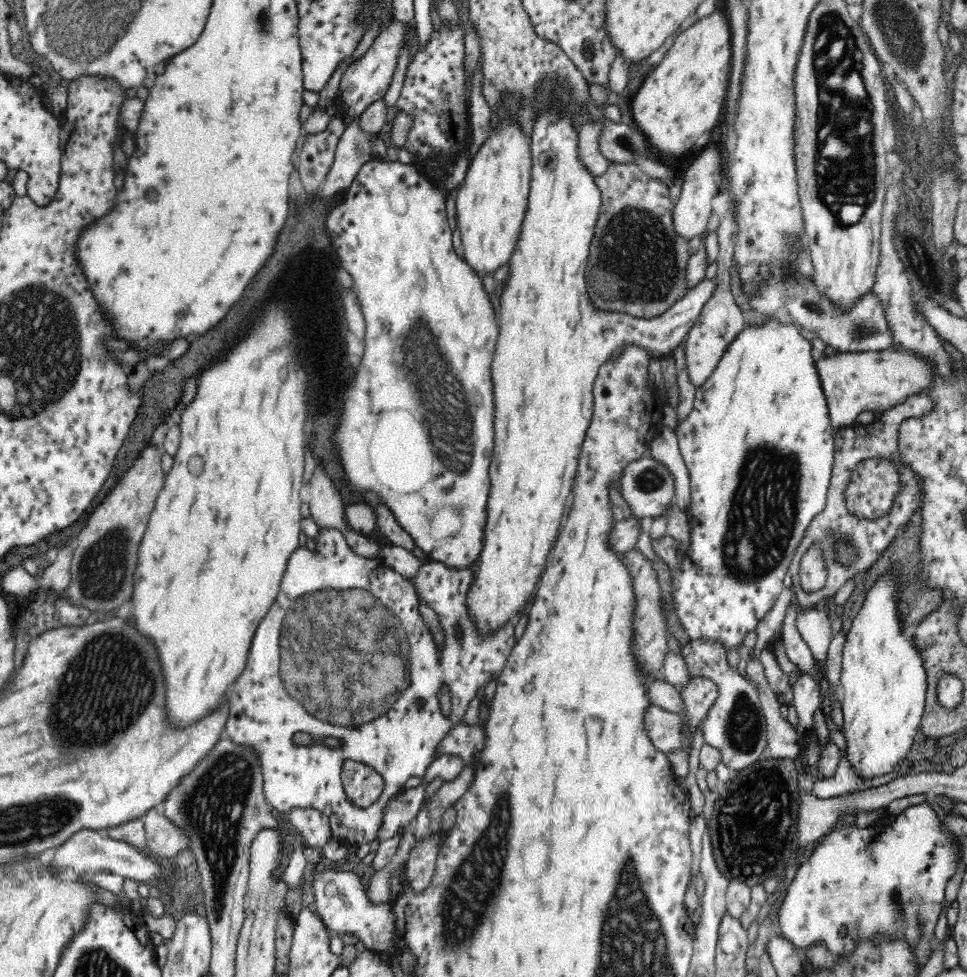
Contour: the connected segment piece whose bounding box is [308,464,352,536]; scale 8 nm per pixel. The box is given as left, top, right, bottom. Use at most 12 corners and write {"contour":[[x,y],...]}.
{"contour":[[316,464],[310,517],[320,532],[352,530],[336,484]]}

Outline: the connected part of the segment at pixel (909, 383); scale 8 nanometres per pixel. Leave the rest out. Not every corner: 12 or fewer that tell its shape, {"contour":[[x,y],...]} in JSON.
{"contour":[[895,346],[816,366],[834,428],[929,394],[935,360]]}

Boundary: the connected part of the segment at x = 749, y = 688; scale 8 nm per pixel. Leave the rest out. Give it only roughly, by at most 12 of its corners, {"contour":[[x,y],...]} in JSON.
{"contour":[[713,638],[681,646],[718,698],[701,728],[732,773],[765,756],[758,689]]}

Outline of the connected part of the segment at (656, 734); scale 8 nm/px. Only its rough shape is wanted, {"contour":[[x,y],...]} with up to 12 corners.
{"contour":[[650,705],[644,723],[662,752],[686,748],[682,719]]}

